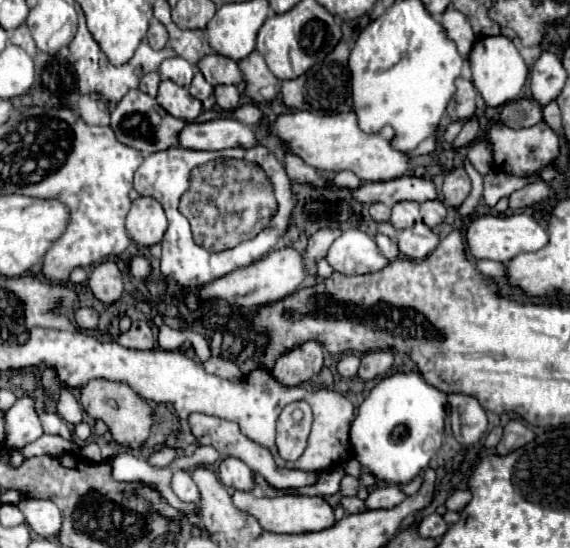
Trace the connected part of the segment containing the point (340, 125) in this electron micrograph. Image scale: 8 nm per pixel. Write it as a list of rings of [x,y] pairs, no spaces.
[[[287,112],[275,120],[273,132],[289,152],[301,156],[309,166],[325,172],[351,170],[363,182],[399,178],[407,174],[411,162],[405,152],[399,152],[391,146],[391,138],[395,136],[391,126],[385,126],[381,132],[375,134],[365,134],[363,130],[359,130],[357,116],[353,112],[333,116],[319,116],[313,112]]]

